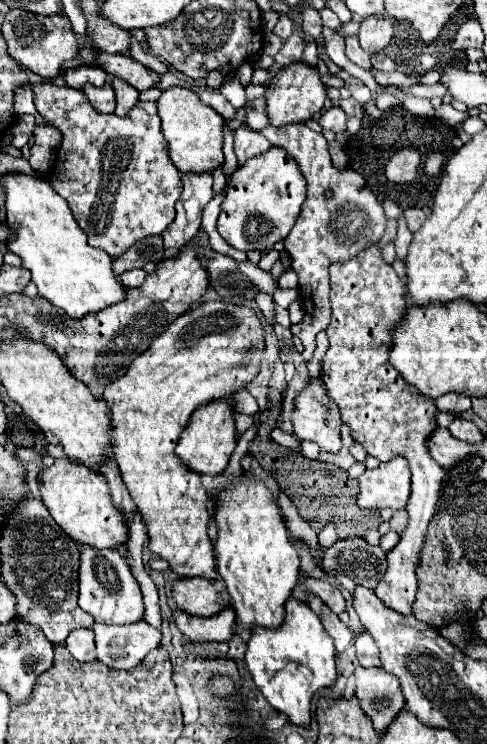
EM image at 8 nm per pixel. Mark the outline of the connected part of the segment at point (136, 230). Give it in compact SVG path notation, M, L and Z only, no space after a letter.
M33 84L33 92L37 112L45 118L45 122L53 124L63 134L49 184L69 202L77 224L89 236L89 244L113 258L119 258L135 242L161 234L175 218L175 202L181 196L181 174L169 158L167 142L161 134L157 104L139 102L127 116L121 118L117 114L95 112L91 104L87 104L81 90L55 84Z

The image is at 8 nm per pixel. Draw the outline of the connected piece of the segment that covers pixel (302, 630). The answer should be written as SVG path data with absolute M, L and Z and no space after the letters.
M295 596L287 598L285 618L279 628L255 626L251 630L251 638L247 642L247 652L245 652L245 662L253 676L255 686L263 692L267 702L275 710L283 712L293 724L299 724L299 726L309 724L309 708L311 708L313 694L323 686L331 686L337 676L335 674L335 646L331 644L331 636L327 636L327 632L323 632L323 624L321 624L319 616L305 602L299 602Z

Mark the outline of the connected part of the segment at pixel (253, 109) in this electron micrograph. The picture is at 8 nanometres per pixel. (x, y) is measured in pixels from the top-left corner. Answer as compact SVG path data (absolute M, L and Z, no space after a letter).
M257 98L247 104L247 124L255 130L263 130L269 126L269 118L265 112L265 98Z

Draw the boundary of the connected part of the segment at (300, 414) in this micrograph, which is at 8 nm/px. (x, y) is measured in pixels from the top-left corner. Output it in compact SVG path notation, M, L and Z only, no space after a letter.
M309 378L307 386L295 396L295 410L291 414L293 432L299 440L311 440L327 452L341 448L341 416L337 404L323 388L319 378Z

